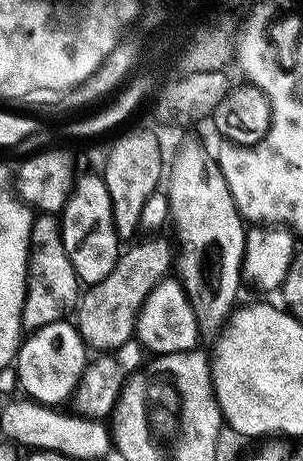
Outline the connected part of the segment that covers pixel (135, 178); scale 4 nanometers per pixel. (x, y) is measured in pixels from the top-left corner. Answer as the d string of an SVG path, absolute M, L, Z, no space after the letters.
M128 130L121 138L112 142L108 155L104 158L102 177L106 184L106 192L110 192L112 215L116 235L121 240L128 240L132 233L140 227L142 208L150 196L157 193L162 175L166 170L166 154L160 151L160 138L152 130Z

